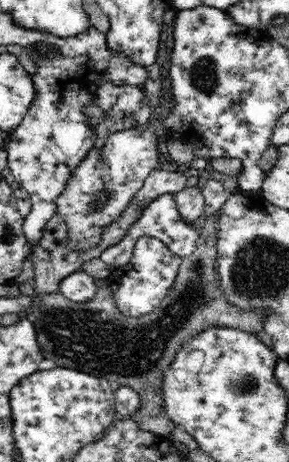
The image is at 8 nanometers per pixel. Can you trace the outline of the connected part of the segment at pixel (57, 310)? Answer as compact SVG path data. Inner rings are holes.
M217 213L203 223L194 253L182 258L174 285L149 315L129 317L121 312L107 280L95 280L97 291L88 302L71 301L60 292L44 295L27 313L43 355L39 371L55 368L82 371L135 388L141 405L139 411L128 418L149 433L168 437L177 425L164 407L164 373L181 347L211 327L240 328L251 334L262 330L260 321L264 315L236 309L220 287L216 249L218 221L215 225L213 221L209 223L213 217L218 219Z

